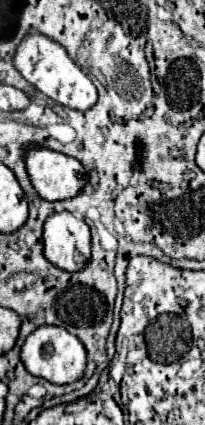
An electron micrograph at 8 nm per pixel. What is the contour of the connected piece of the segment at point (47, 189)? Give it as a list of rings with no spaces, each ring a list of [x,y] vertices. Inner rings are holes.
[[[25,146],[25,166],[33,188],[43,200],[67,200],[87,184],[87,172],[79,160],[45,146]]]

